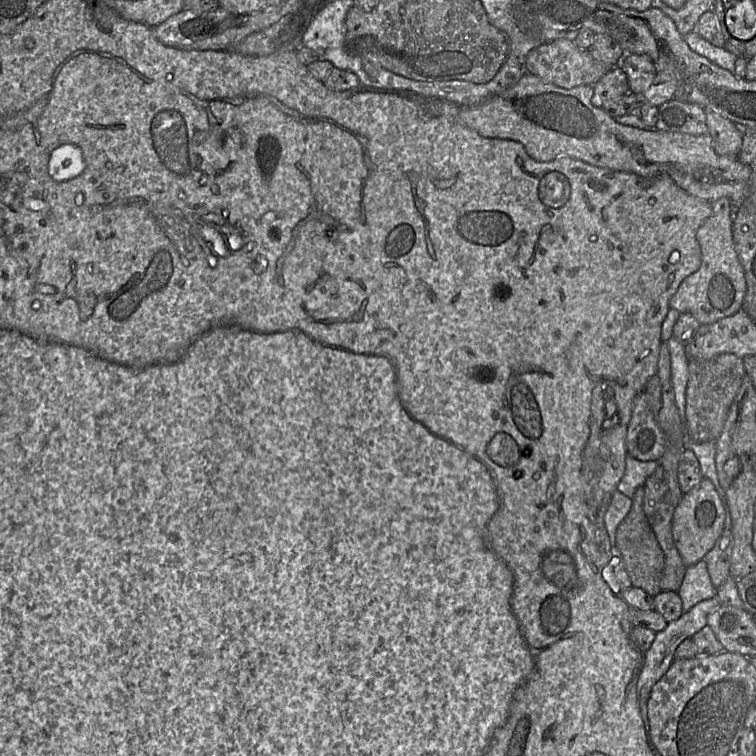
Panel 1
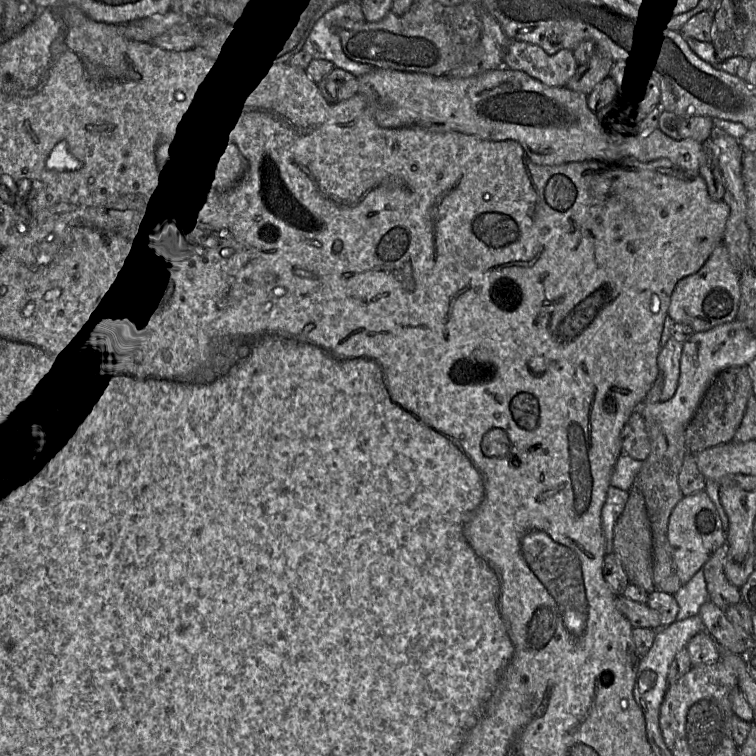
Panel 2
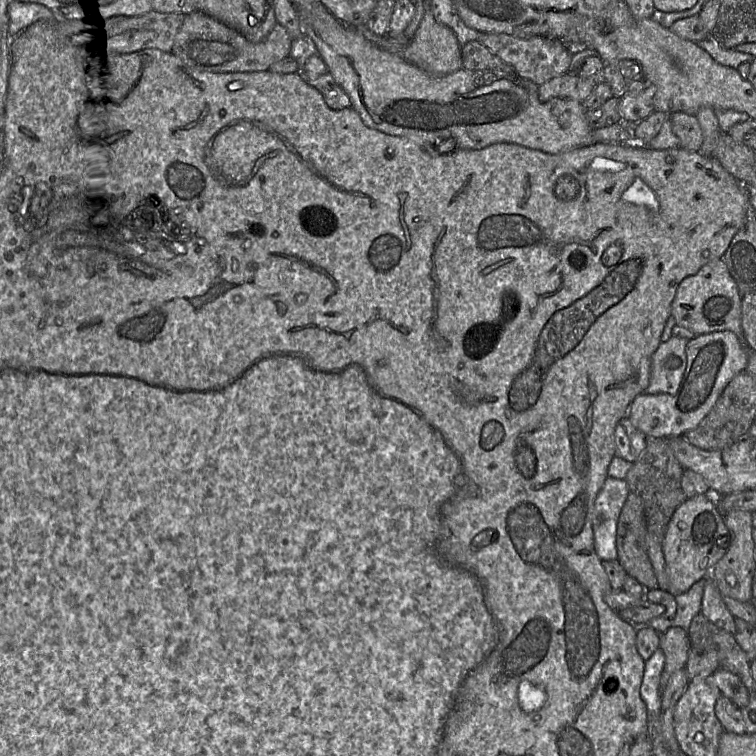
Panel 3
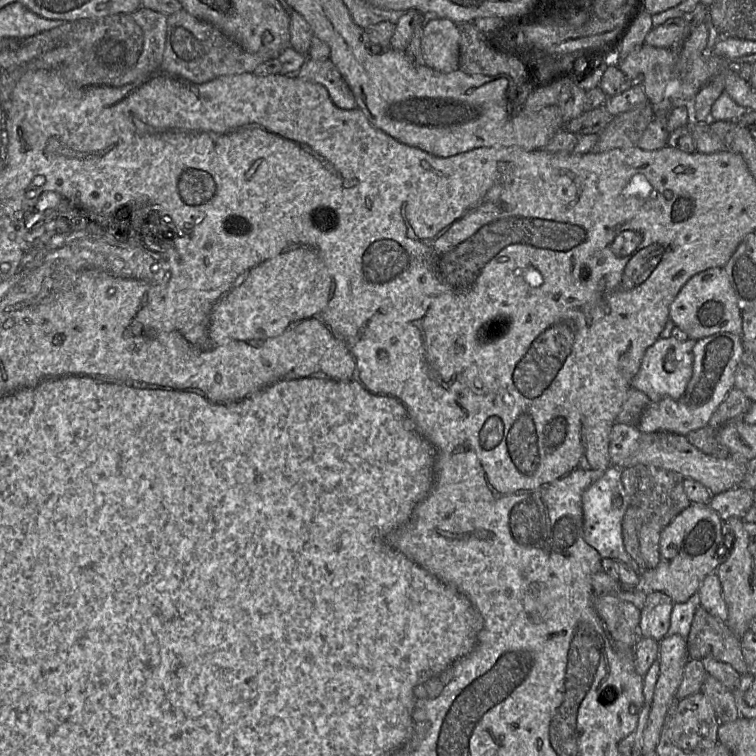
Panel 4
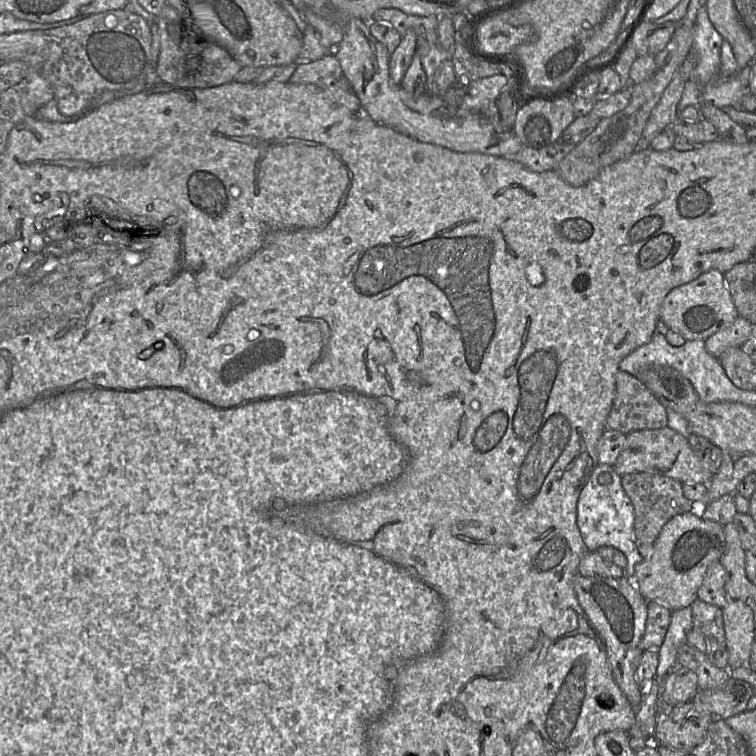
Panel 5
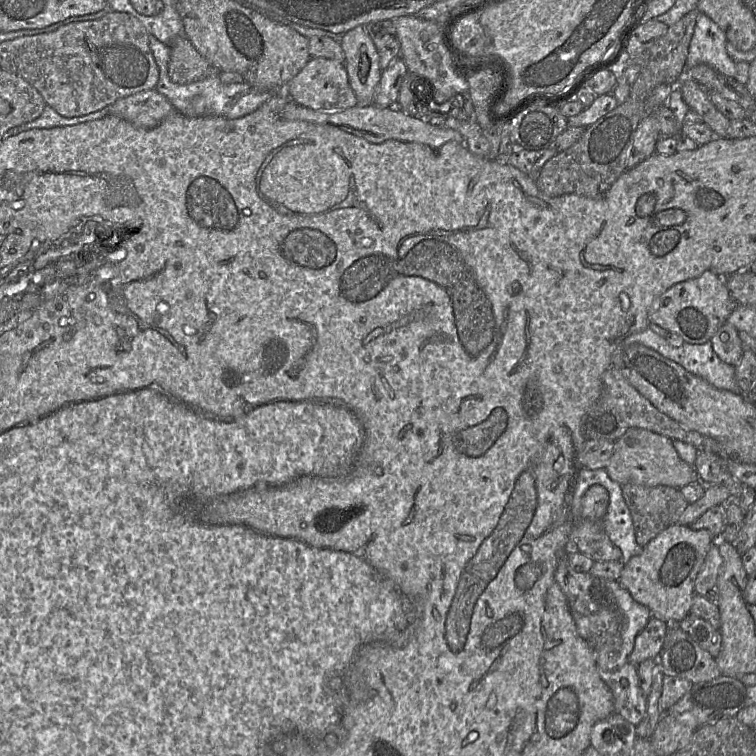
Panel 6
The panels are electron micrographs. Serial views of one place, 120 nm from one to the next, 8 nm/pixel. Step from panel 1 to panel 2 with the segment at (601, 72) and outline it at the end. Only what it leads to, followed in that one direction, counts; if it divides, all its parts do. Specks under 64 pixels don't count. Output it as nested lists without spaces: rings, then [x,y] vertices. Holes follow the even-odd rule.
[[[511,41],[503,53],[503,66],[523,71],[547,86],[563,87],[578,64],[571,50],[561,49],[548,54],[538,45]]]

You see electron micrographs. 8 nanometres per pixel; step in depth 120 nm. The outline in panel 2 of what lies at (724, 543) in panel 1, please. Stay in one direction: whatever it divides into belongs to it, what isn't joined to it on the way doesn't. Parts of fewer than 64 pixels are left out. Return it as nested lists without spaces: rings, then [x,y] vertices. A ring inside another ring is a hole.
[[[725,543],[711,555],[703,566],[709,601],[722,611],[741,602],[739,588],[729,583],[724,573],[727,552],[728,545]]]

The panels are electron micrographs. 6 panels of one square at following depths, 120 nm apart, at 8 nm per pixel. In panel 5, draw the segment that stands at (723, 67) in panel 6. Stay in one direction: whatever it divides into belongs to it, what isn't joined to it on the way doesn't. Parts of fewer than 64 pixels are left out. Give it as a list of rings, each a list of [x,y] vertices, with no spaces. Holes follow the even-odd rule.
[[[706,6],[700,7],[693,25],[692,51],[696,55],[696,66],[691,73],[689,80],[694,81],[701,87],[702,101],[707,101],[720,109],[728,106],[742,109],[743,97],[751,93],[748,86],[744,86],[737,75],[722,75],[720,51],[723,40],[723,37],[709,20]]]

